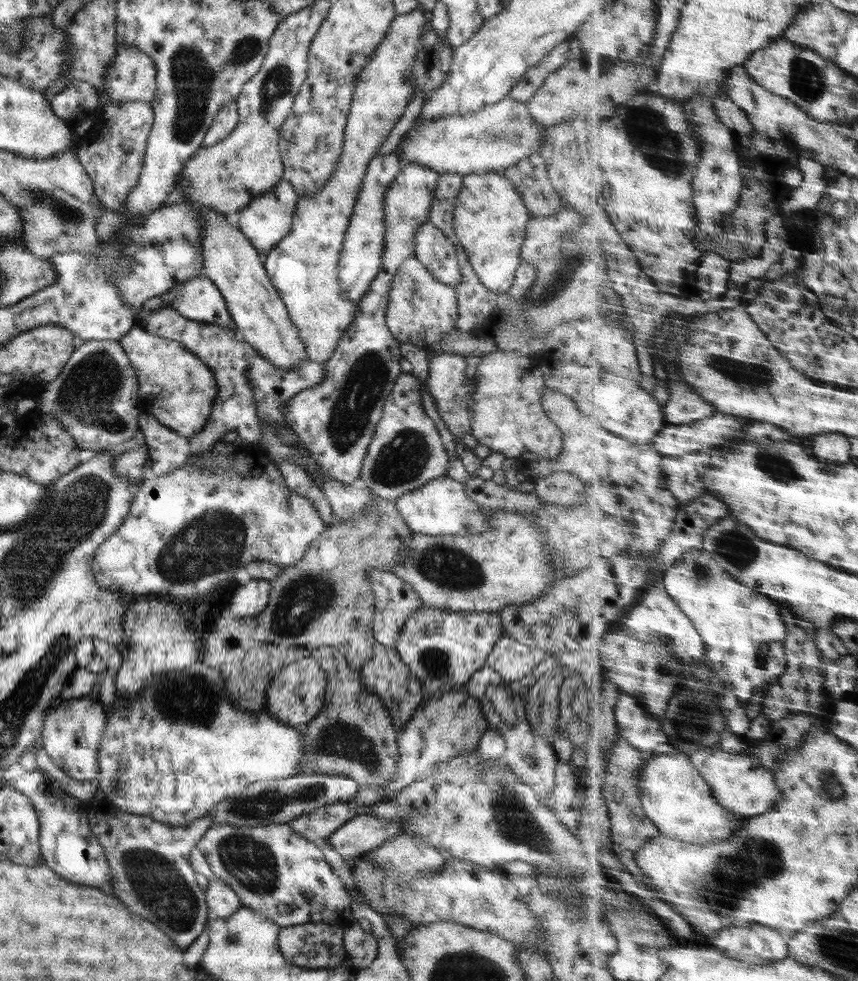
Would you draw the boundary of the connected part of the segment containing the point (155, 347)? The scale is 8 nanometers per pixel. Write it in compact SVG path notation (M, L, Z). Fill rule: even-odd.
M134 324L117 342L136 376L140 412L151 414L161 426L183 438L199 433L216 395L216 382L207 365L183 348L180 342L149 334L138 324Z

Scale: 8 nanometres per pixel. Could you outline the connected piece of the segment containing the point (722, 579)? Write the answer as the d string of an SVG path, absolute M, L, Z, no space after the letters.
M701 547L689 550L673 567L666 570L664 587L695 623L695 628L706 643L706 658L711 661L712 670L725 680L727 692L748 701L755 694L755 688L775 682L779 676L786 673L788 660L785 642L788 634L780 605L774 598L739 582Z

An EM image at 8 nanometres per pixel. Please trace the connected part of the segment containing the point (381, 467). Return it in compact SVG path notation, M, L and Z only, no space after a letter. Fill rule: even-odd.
M401 372L385 398L379 423L363 458L358 476L379 499L399 499L401 495L423 486L440 476L446 476L449 456L445 454L439 434L421 405L417 379Z

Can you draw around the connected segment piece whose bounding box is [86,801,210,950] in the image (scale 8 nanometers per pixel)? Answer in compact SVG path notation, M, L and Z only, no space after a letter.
M102 801L88 806L86 817L90 834L103 849L113 894L127 910L167 934L177 948L187 948L205 928L208 914L204 890L197 887L188 861L191 848L210 825L208 815L183 826L173 826L148 816L123 812Z

